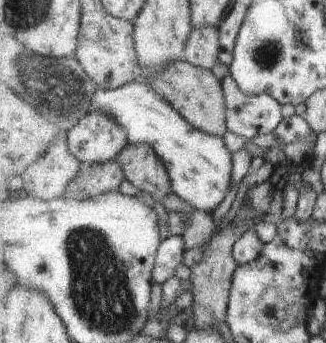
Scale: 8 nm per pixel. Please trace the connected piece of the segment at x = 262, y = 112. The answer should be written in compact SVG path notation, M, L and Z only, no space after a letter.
M231 74L223 80L229 130L245 140L277 131L283 121L283 103L269 94L248 95Z

